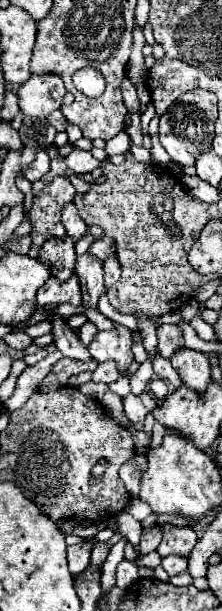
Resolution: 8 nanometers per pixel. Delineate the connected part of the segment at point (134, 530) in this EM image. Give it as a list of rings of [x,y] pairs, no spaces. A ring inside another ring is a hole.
[[[126,511],[118,513],[118,515],[115,516],[115,521],[118,523],[120,533],[124,533],[131,544],[135,546],[139,545],[142,535],[141,522],[136,520]]]

